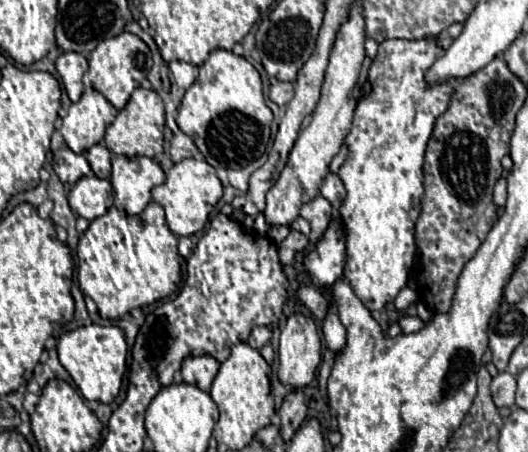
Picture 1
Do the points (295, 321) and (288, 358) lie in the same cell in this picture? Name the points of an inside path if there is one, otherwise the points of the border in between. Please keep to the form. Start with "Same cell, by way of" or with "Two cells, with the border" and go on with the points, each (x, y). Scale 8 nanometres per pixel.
Same cell, by way of (284, 340)

